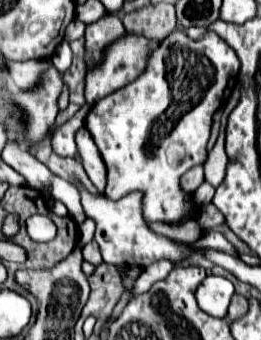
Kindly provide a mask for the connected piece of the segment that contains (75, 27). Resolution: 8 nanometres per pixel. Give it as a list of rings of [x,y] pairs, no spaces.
[[[74,19],[66,28],[64,38],[68,41],[74,41],[84,37],[86,25],[79,21],[78,19]]]

